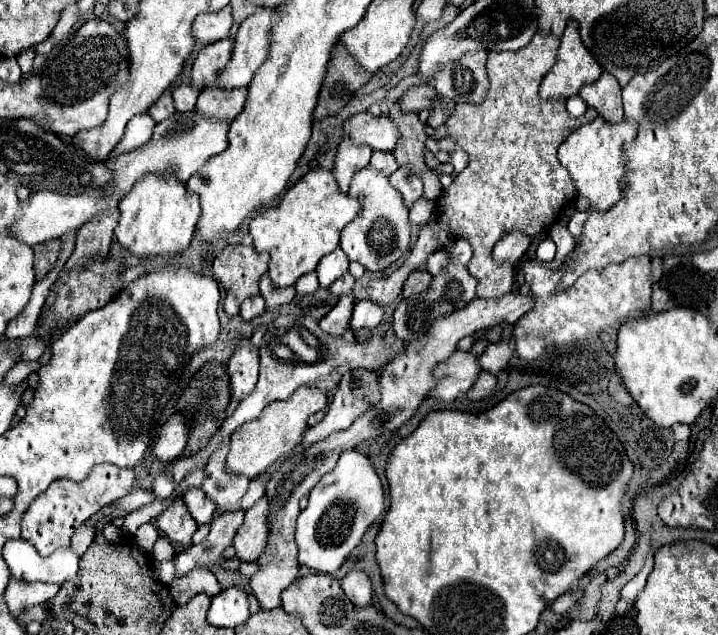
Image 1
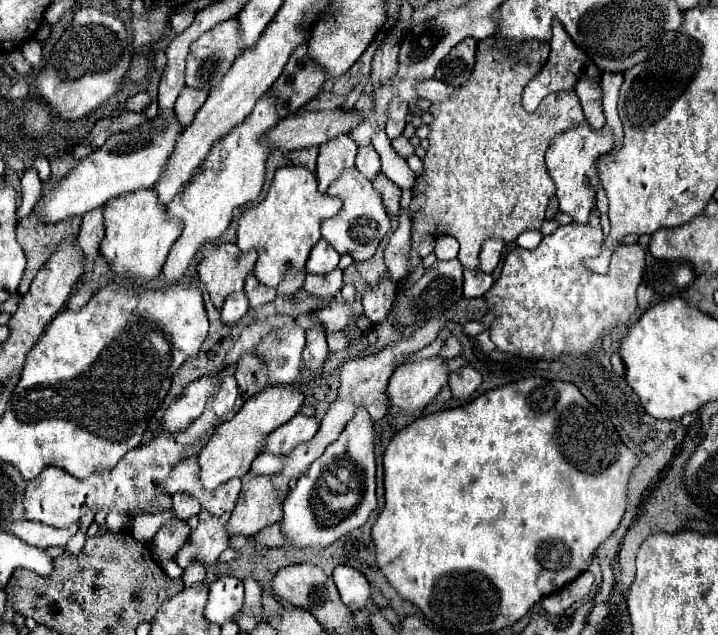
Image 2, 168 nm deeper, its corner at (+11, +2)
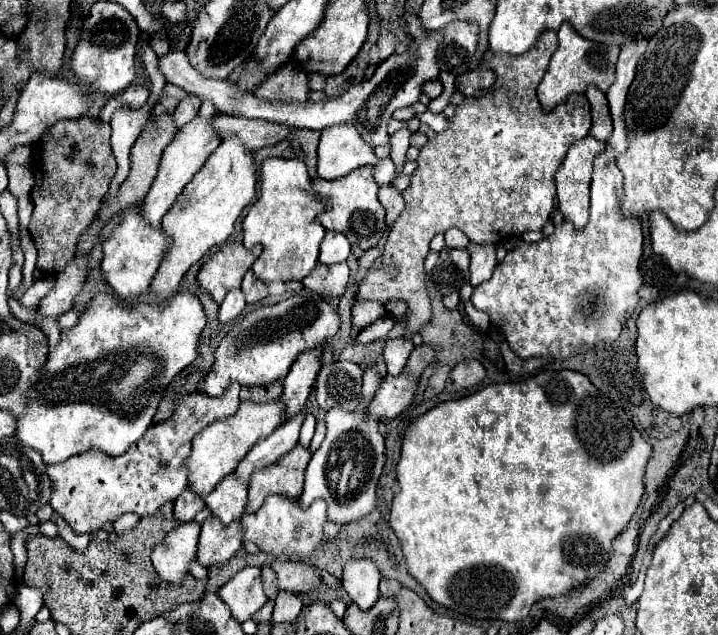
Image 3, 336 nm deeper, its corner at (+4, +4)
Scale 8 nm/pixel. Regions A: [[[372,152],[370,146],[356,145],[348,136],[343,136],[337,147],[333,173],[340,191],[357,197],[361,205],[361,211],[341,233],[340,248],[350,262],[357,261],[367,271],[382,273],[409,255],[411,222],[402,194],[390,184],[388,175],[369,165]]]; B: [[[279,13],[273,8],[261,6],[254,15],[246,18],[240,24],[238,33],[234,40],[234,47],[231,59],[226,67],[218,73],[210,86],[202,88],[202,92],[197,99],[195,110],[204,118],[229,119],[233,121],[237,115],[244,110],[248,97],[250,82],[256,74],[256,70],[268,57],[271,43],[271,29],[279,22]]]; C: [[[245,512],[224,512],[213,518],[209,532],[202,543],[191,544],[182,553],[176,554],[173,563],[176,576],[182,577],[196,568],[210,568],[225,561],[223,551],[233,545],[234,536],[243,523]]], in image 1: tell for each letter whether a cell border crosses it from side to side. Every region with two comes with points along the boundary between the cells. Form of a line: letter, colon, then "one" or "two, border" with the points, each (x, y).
A: two, border (368, 164), (353, 176), (347, 193)
B: two, border (209, 86), (226, 90), (242, 86), (248, 88)
C: one

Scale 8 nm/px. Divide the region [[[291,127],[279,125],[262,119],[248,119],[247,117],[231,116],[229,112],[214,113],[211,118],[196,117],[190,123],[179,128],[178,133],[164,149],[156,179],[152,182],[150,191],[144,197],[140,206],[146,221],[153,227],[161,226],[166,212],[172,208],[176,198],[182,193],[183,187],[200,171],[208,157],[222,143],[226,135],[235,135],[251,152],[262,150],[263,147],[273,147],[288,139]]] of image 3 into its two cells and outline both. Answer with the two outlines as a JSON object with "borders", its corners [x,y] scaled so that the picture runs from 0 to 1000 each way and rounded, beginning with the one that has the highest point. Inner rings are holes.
{"borders":[[[[319,176],[298,178],[294,186],[273,184],[265,194],[249,202],[248,209],[235,228],[228,235],[217,282],[212,287],[209,301],[201,310],[195,324],[199,328],[199,339],[203,348],[213,357],[224,356],[226,345],[231,334],[240,328],[245,312],[253,304],[255,294],[269,282],[279,269],[290,247],[309,225],[305,206],[301,206],[299,192],[302,183],[320,181]]],[[[312,180],[302,183],[299,202],[305,206],[308,217],[315,213],[327,213],[350,239],[390,227],[401,219],[407,205],[401,197]]]]}

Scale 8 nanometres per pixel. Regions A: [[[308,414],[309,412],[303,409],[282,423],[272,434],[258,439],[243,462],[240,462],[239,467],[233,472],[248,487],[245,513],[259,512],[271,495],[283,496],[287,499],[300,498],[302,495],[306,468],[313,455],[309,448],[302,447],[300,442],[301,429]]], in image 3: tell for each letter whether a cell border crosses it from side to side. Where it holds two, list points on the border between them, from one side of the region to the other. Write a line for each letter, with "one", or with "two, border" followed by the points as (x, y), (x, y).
A: two, border (299, 441), (272, 464), (257, 468), (249, 476), (248, 484)

